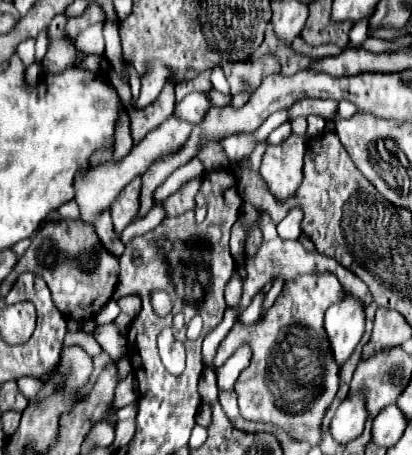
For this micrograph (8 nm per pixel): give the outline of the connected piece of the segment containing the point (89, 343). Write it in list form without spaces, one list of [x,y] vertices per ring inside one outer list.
[[[83,331],[66,334],[63,348],[74,344],[80,345],[92,357],[102,352],[101,346],[99,346],[98,342],[93,338],[93,335],[86,334]]]

